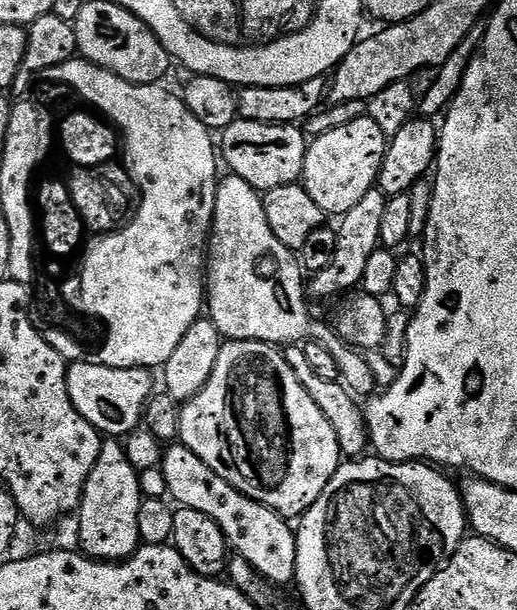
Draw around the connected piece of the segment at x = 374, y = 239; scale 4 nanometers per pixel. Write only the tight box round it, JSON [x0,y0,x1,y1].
[311,187,390,298]

